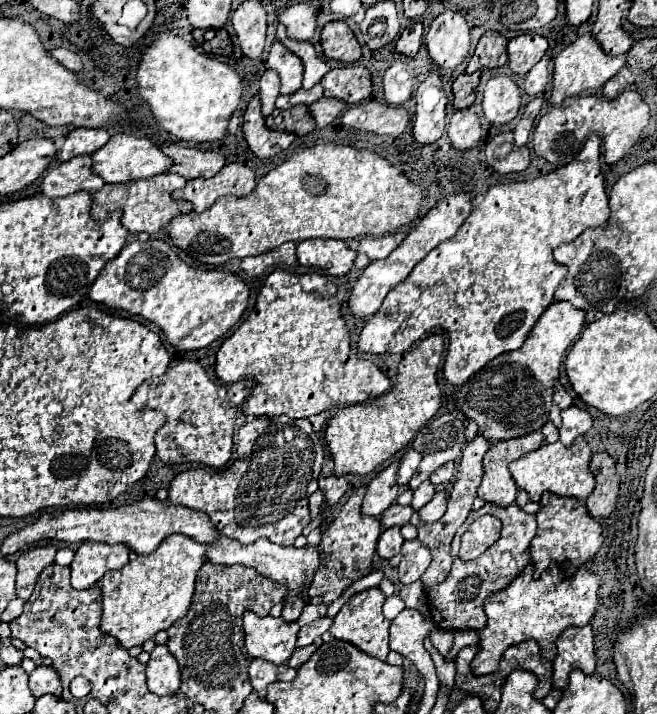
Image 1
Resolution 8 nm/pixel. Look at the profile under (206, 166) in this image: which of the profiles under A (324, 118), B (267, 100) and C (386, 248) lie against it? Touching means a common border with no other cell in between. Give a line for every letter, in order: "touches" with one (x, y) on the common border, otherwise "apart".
A: apart
B: apart
C: apart

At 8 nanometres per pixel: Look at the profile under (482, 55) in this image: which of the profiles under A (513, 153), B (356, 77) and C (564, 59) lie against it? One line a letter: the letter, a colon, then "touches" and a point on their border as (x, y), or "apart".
A: apart
B: apart
C: apart

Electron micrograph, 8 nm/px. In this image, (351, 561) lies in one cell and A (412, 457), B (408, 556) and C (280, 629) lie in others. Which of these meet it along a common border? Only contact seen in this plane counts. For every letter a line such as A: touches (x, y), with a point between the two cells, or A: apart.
A: apart
B: apart
C: apart

